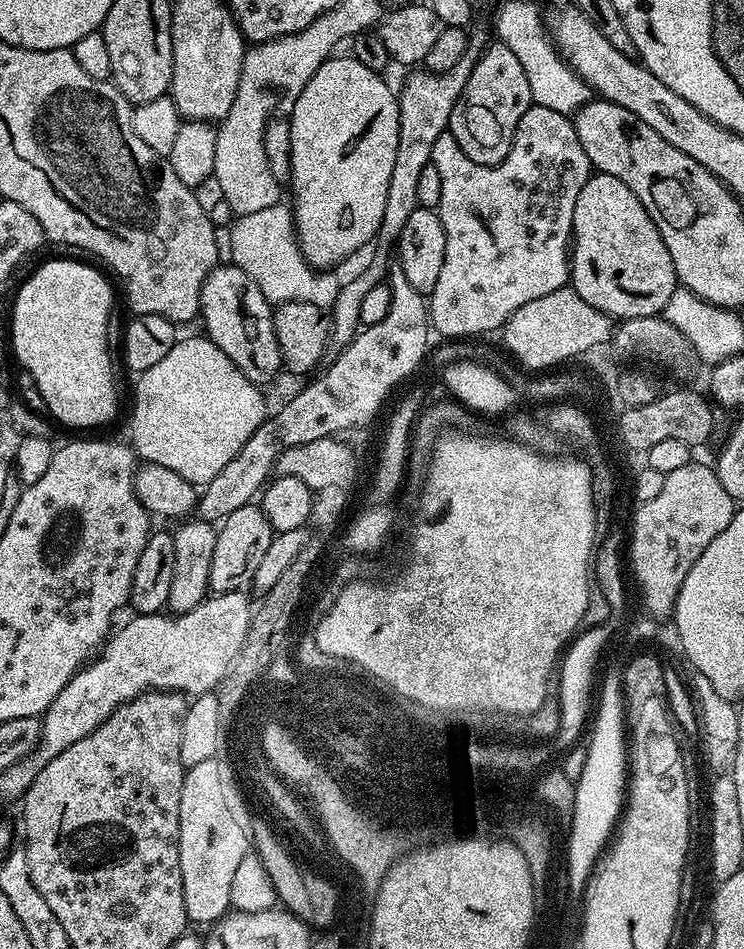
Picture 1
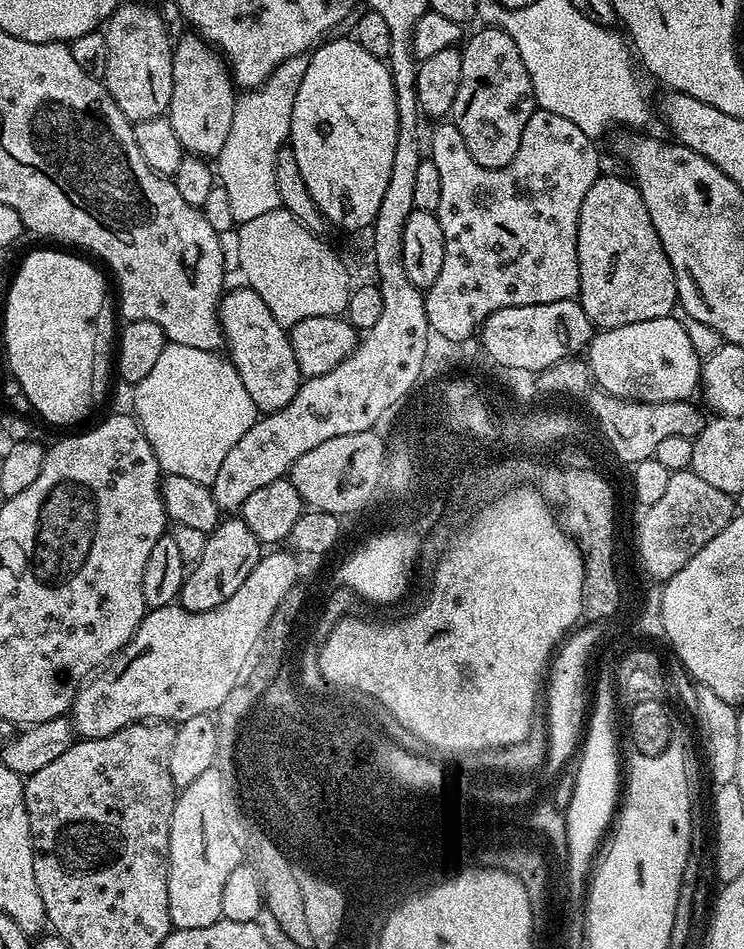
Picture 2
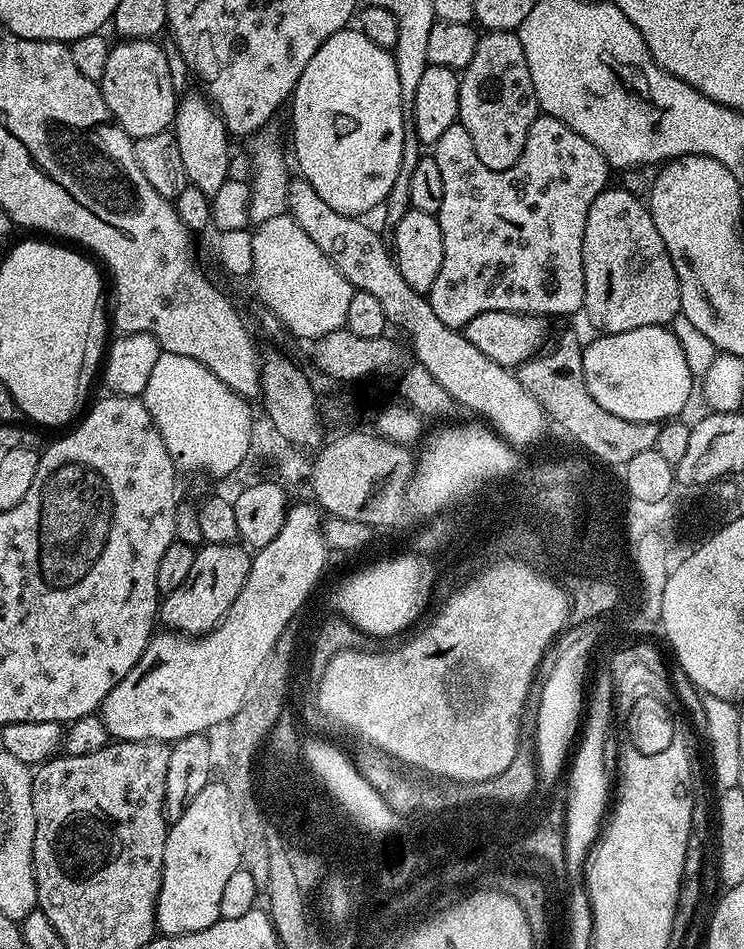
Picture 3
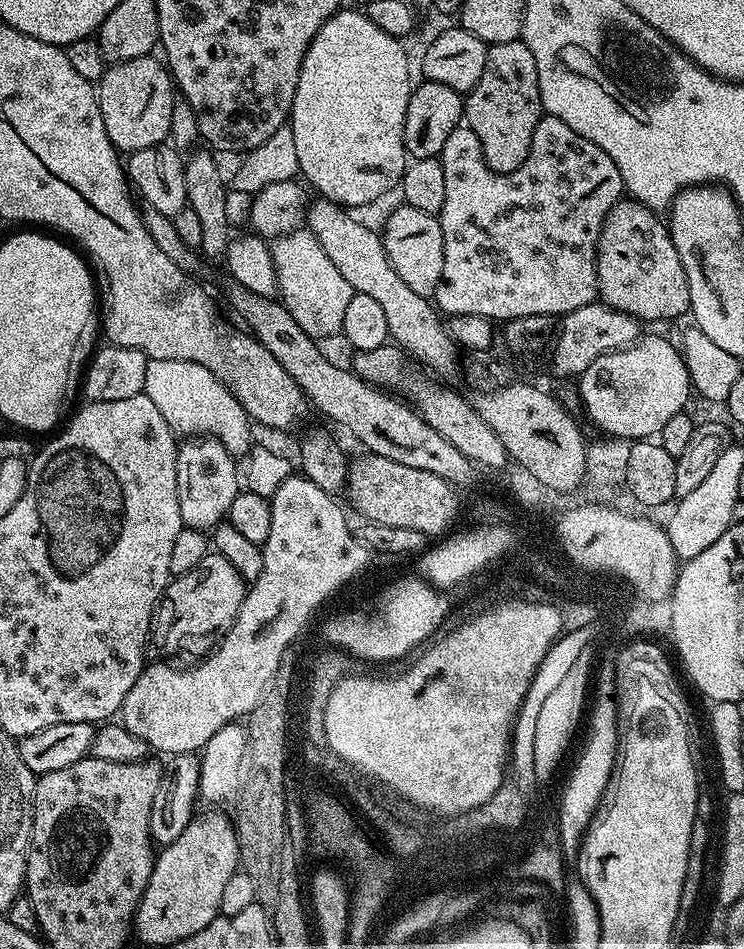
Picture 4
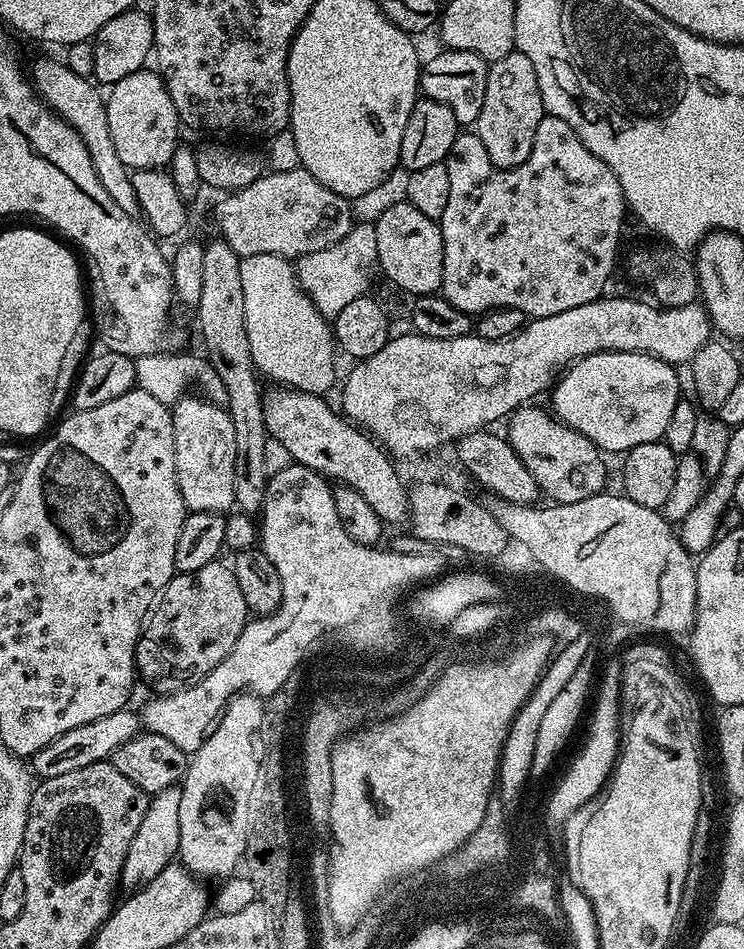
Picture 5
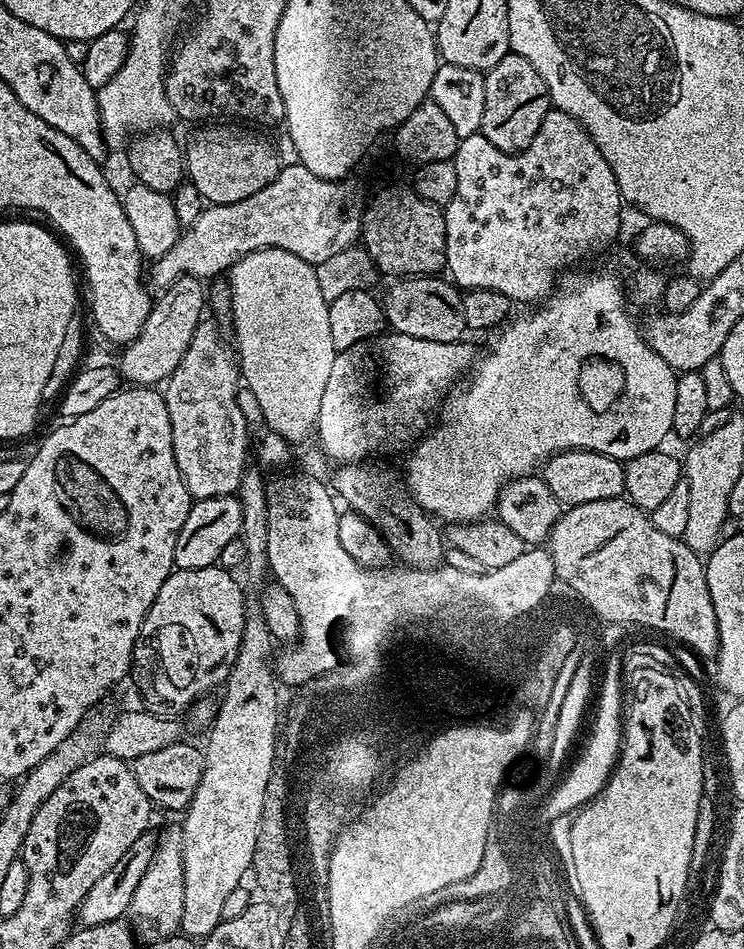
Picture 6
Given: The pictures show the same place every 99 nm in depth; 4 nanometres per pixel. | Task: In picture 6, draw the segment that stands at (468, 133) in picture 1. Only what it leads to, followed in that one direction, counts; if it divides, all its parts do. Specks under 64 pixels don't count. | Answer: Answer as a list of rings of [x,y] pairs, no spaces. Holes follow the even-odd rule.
[[[509,50],[502,62],[488,69],[484,85],[486,110],[482,114],[482,135],[494,142],[498,150],[509,154],[530,146],[530,142],[534,142],[534,134],[538,134],[538,126],[542,126],[546,114],[552,108],[552,99],[548,97],[548,87],[546,82],[542,82],[542,74],[538,74],[538,70],[534,70],[526,58]]]

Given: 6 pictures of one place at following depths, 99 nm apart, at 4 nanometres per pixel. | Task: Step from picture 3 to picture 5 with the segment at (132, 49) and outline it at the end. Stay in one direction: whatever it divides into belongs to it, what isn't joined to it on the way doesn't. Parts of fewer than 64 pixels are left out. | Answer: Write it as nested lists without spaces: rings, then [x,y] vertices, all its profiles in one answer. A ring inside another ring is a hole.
[[[148,71],[129,74],[117,84],[111,85],[104,101],[106,122],[110,125],[110,139],[114,141],[114,150],[118,150],[118,158],[122,158],[122,162],[130,170],[163,169],[168,166],[181,139],[180,116],[166,90],[164,79],[159,71]]]

